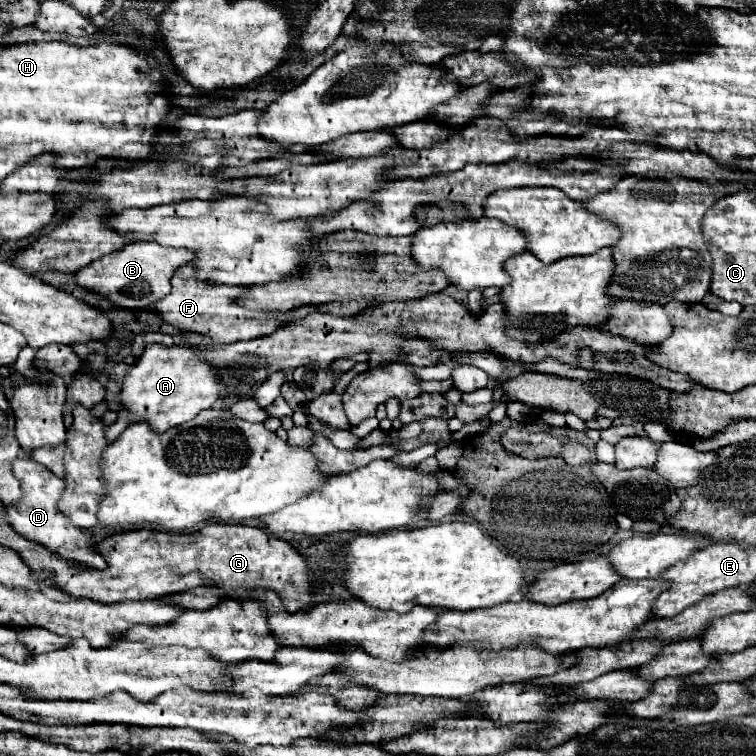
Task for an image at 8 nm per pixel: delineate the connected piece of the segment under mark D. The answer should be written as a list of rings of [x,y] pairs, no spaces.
[[[17,459],[13,463],[13,473],[15,473],[15,477],[19,477],[21,487],[23,487],[21,503],[15,507],[7,507],[7,515],[9,515],[7,519],[9,519],[9,523],[13,523],[15,531],[31,541],[43,543],[45,547],[49,547],[53,553],[61,555],[63,559],[77,561],[77,563],[83,563],[83,565],[95,567],[95,569],[105,569],[107,563],[97,553],[97,547],[91,545],[87,535],[79,527],[75,527],[67,515],[63,515],[59,511],[57,503],[65,491],[65,481],[59,479],[55,473],[47,471],[47,467],[43,469],[33,459]]]

